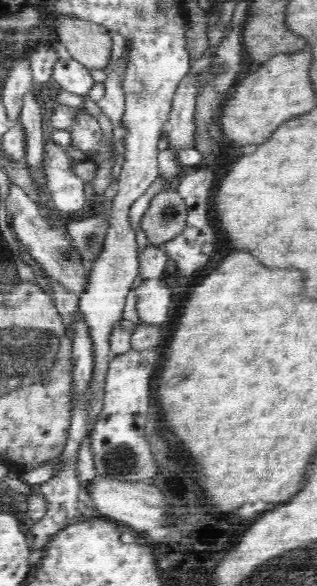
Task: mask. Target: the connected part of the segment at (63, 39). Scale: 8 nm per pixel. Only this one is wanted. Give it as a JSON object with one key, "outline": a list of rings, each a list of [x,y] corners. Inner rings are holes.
{"outline":[[[58,17],[52,31],[53,39],[65,45],[71,57],[84,67],[105,69],[110,63],[113,39],[104,26],[78,18]]]}

